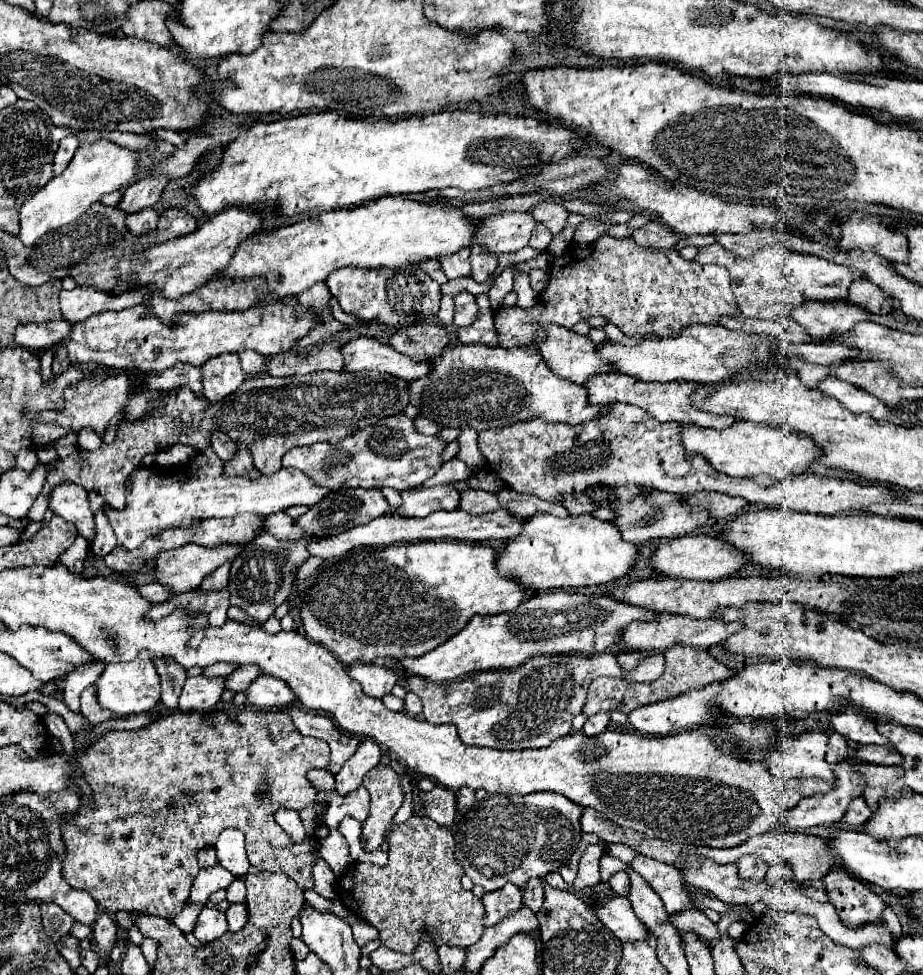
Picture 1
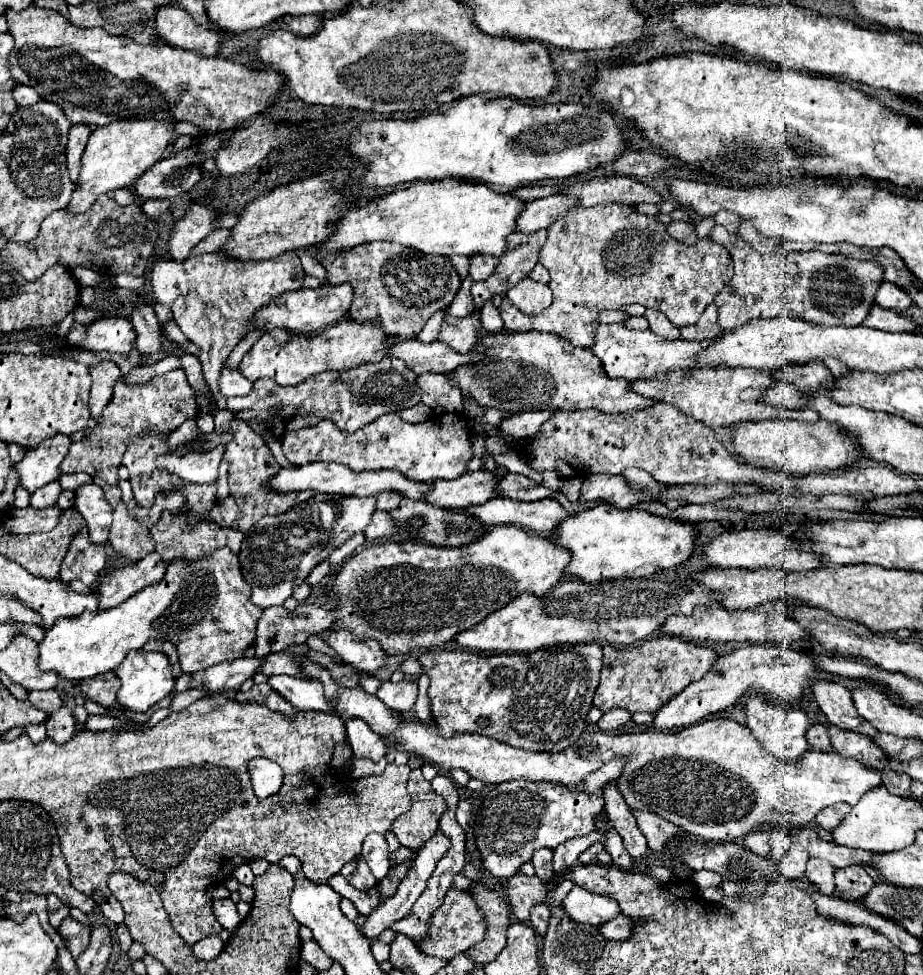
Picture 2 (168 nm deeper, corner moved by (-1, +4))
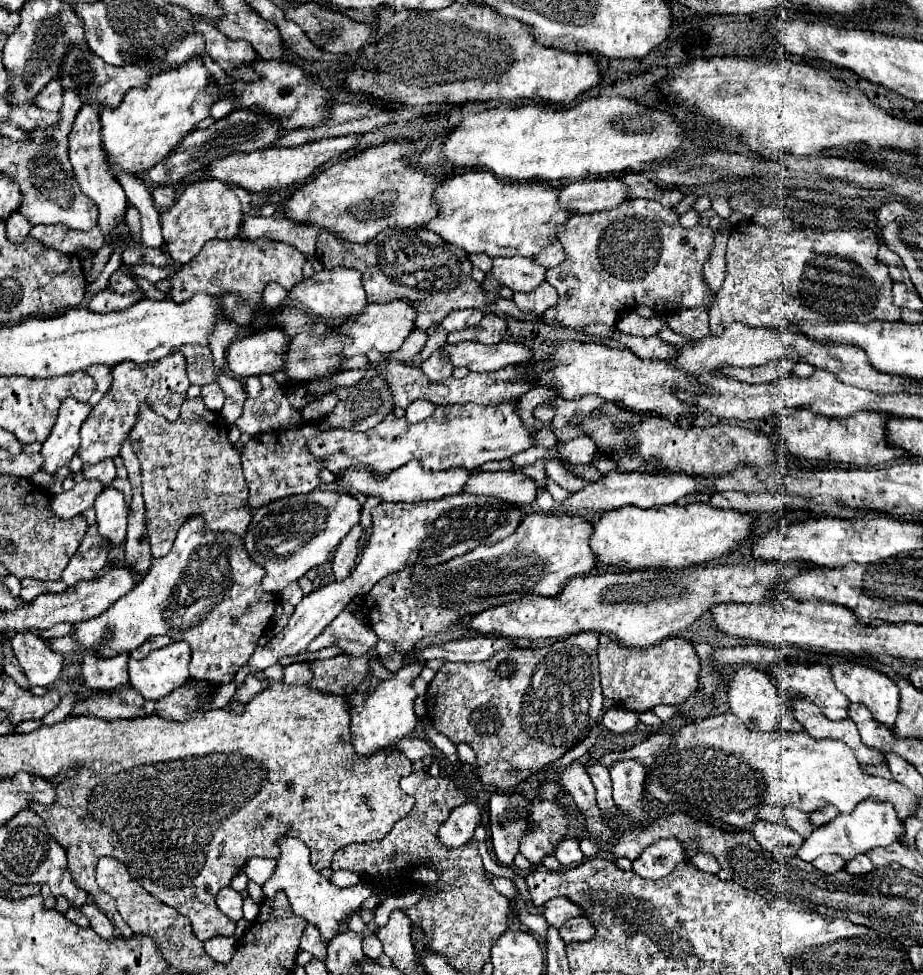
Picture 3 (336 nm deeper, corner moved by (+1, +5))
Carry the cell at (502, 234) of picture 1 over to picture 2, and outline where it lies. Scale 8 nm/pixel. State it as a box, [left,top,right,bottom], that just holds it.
[515,197,577,233]

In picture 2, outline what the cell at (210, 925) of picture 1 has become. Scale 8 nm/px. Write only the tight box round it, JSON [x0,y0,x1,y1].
[213,899,241,931]

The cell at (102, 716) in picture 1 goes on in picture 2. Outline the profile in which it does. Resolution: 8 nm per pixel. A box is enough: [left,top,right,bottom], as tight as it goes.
[81,671,119,707]

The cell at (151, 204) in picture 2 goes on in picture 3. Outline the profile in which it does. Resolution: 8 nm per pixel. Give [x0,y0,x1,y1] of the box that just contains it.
[153,186,175,208]

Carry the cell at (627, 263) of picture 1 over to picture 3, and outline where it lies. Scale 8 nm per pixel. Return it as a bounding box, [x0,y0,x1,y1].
[543,198,713,328]

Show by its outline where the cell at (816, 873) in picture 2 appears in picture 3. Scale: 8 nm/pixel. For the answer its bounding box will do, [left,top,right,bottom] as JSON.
[813,854,847,874]

